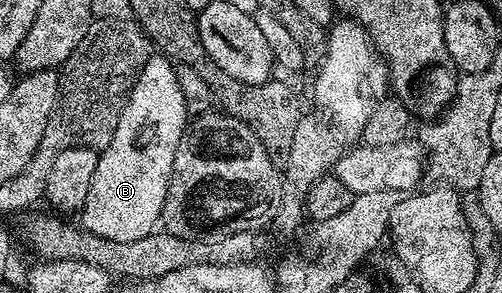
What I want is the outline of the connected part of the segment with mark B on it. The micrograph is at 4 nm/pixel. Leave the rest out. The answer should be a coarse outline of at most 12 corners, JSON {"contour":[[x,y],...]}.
{"contour":[[149,57],[79,222],[158,229],[187,129],[177,66]]}

